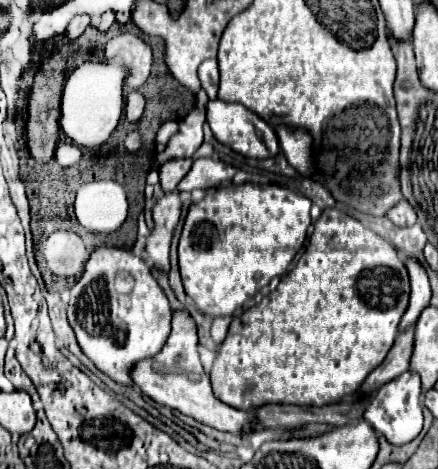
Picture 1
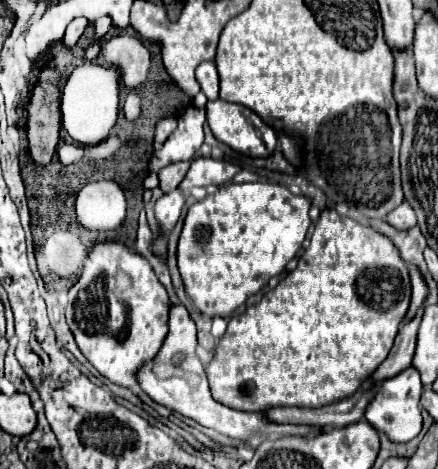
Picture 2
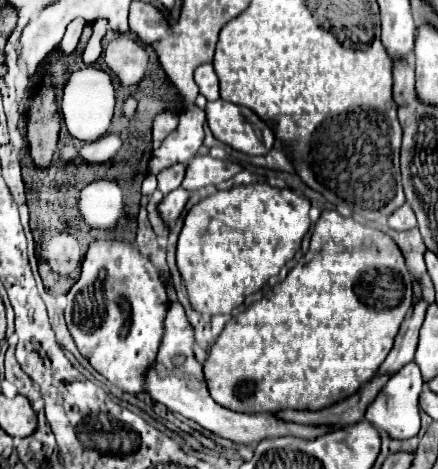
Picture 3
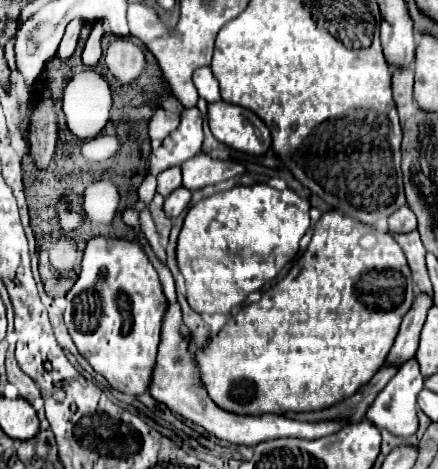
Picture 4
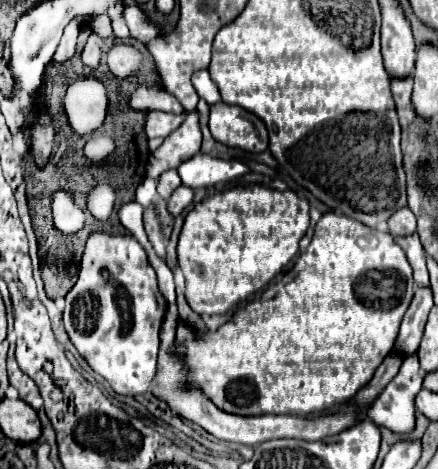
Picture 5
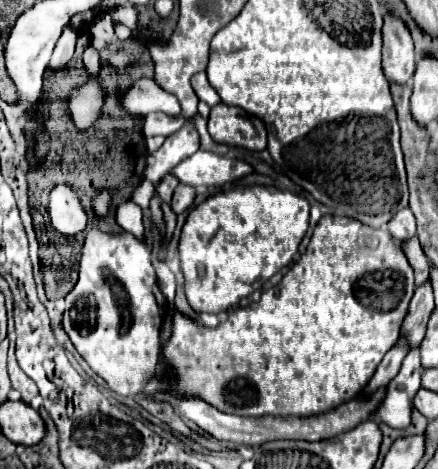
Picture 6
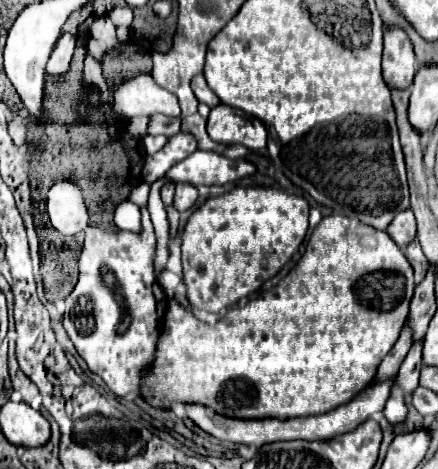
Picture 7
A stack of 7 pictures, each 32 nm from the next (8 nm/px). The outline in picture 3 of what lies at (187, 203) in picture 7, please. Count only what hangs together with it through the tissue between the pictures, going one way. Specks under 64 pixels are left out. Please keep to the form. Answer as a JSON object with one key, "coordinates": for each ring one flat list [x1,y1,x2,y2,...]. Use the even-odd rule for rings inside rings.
{"coordinates":[[176,188,168,196,162,198,162,202,158,206,158,214,166,226,172,226,178,220,186,202,188,202,188,192,184,188]]}

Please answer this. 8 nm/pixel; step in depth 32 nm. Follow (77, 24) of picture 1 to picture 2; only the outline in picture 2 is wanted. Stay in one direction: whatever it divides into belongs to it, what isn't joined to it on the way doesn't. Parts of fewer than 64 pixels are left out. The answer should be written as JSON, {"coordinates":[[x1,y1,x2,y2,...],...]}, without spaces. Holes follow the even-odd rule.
{"coordinates":[[74,18,70,24,68,24,68,28,66,28,66,34,64,34,64,44,68,46,68,48,72,48,76,42,78,42,78,38,82,36,82,32,84,32,84,28,89,25,89,21,86,18]]}

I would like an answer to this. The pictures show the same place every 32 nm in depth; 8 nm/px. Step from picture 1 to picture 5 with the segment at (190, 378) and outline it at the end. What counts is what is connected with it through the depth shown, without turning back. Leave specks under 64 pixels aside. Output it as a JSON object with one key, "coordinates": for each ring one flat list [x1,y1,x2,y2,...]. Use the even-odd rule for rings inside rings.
{"coordinates":[[130,202,124,204,120,208,120,222,132,232,132,236,142,244,142,248,148,254,149,262,155,269,158,279,158,285,162,294,168,300,168,310,164,316,164,324,160,330,160,354,158,354,158,370,156,370,156,386,154,386,154,396,160,398,162,402,166,402,170,406,172,412,184,416,186,420,202,426,206,432,210,432,212,436,216,436,218,440,228,440,228,442,236,442,236,444,246,444,246,446,258,446,266,440,274,440,274,438,300,438,300,440,322,440,326,436,334,436,346,428,350,428,352,424,356,424,358,420,366,418,366,412,360,412,354,406,342,406,332,414,320,416,320,418,300,418,300,416,274,416,274,414,264,414,264,416,236,416,236,414,228,414,220,408,216,408,212,404,212,400,208,400,204,396,204,392,200,392,200,388,196,388,196,384,190,382,188,376,188,366,184,364,184,356,182,354,174,354,174,342,176,342,176,328,180,322,178,316,178,306,176,306,176,285,174,275,168,267,164,259,161,259,155,253,152,245,146,238,144,226,142,226,143,207,138,202]]}

